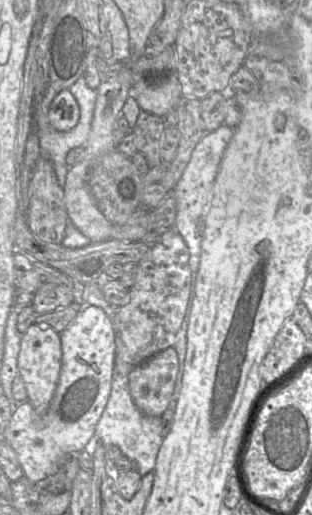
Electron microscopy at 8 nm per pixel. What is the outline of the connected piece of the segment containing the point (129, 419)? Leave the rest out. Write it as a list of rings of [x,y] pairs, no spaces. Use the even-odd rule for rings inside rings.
[[[115,363],[111,393],[97,423],[95,436],[106,447],[115,445],[137,465],[141,476],[153,472],[164,436],[160,417],[144,414],[134,403],[129,389],[129,373],[119,372]]]

